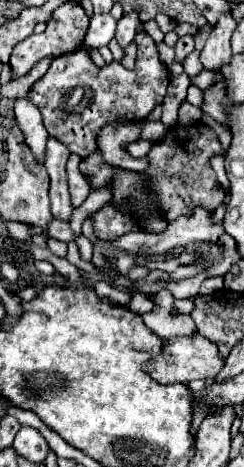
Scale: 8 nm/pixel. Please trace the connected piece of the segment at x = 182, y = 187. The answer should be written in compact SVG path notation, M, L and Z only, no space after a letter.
M195 122L191 126L169 126L167 134L151 146L147 154L149 168L143 174L147 174L147 186L155 192L159 204L163 206L163 216L169 224L179 216L191 216L193 208L197 206L213 212L223 202L225 190L209 166L211 156L217 154L223 154L223 148L217 140L217 134L205 122Z

